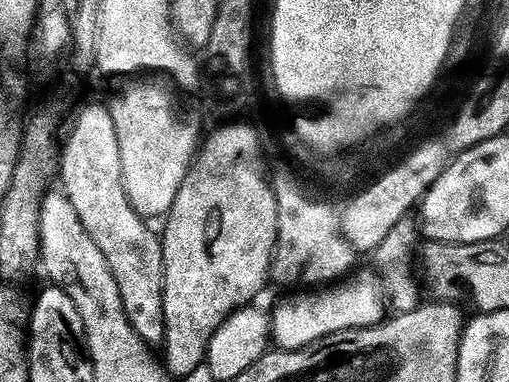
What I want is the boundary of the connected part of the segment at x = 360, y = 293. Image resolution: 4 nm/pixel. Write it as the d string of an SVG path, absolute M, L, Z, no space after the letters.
M366 274L354 277L347 277L313 292L298 292L295 298L284 299L275 308L274 314L269 315L269 337L273 345L284 350L301 350L314 344L317 338L326 340L341 335L338 334L341 330L358 332L381 323L384 318L384 297L377 277L370 275L369 278Z

